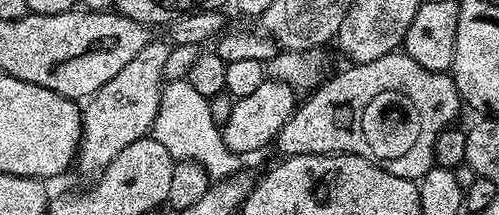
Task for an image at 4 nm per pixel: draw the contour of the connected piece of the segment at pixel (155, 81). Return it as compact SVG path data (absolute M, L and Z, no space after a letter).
M149 41L115 77L110 77L82 107L82 134L78 152L78 167L84 175L99 176L134 141L151 132L160 108L160 92L166 82L164 70L172 47L167 42Z

